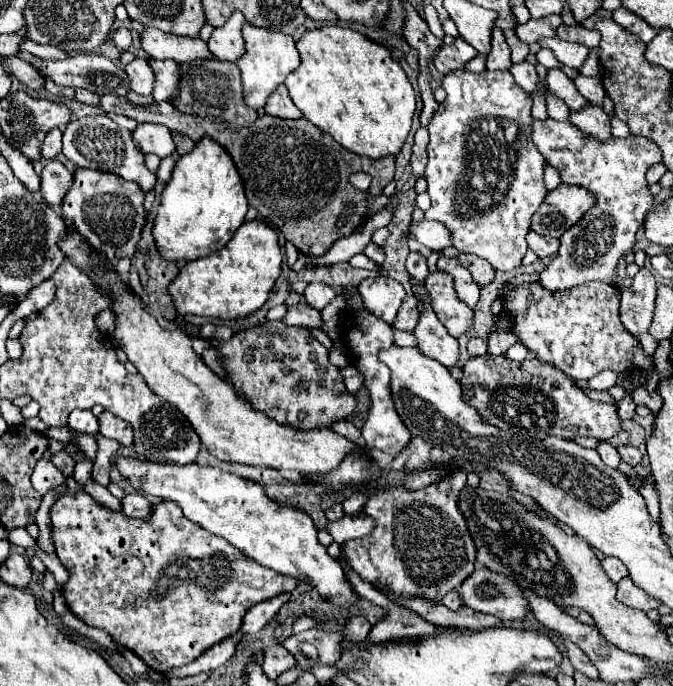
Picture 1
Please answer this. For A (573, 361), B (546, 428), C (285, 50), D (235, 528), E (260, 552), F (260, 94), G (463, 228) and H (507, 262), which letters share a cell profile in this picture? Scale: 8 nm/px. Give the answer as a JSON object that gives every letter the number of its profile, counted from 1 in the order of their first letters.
{"A":1,"B":2,"C":3,"D":4,"E":4,"F":3,"G":5,"H":5}

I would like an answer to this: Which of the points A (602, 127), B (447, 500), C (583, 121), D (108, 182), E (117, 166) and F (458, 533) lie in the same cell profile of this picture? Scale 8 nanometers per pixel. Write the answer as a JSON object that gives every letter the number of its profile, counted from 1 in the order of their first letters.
{"A":1,"B":2,"C":1,"D":3,"E":4,"F":2}

